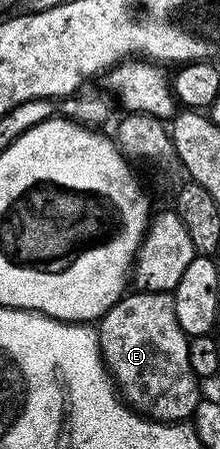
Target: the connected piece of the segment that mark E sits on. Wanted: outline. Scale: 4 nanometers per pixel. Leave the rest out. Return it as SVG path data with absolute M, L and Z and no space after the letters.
M162 291L124 294L98 320L99 352L128 407L156 423L181 423L195 414L201 398L201 381L189 365L189 336L181 329L175 300Z

